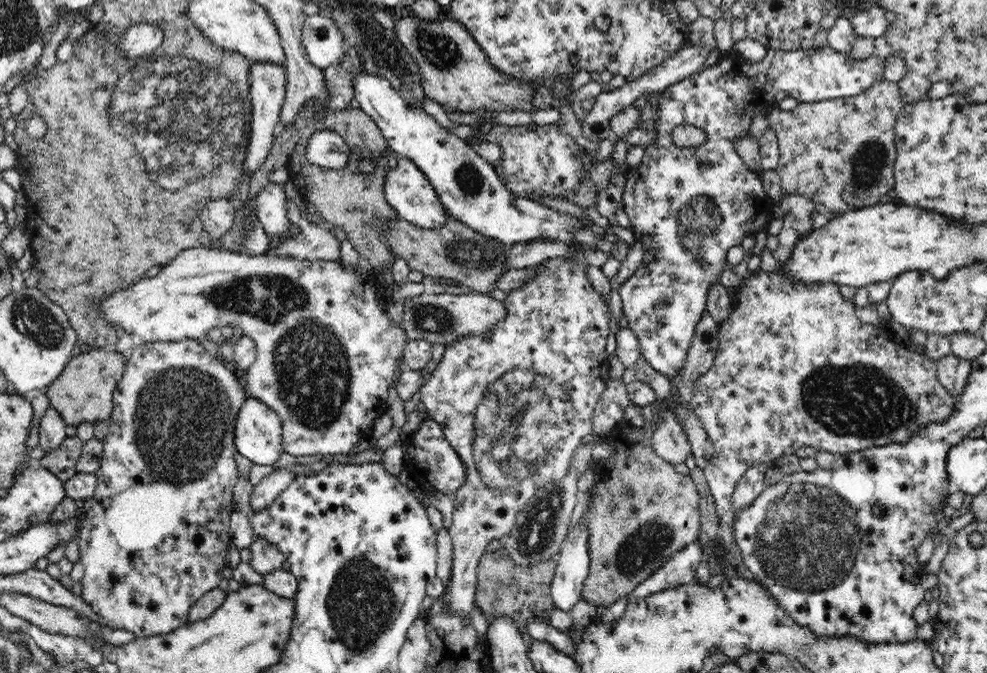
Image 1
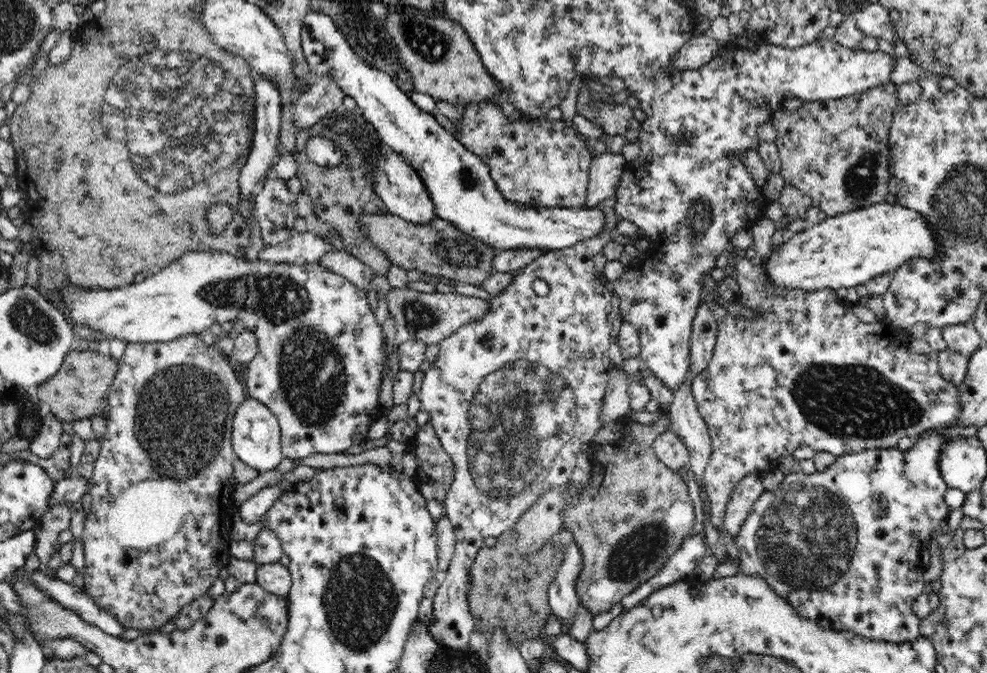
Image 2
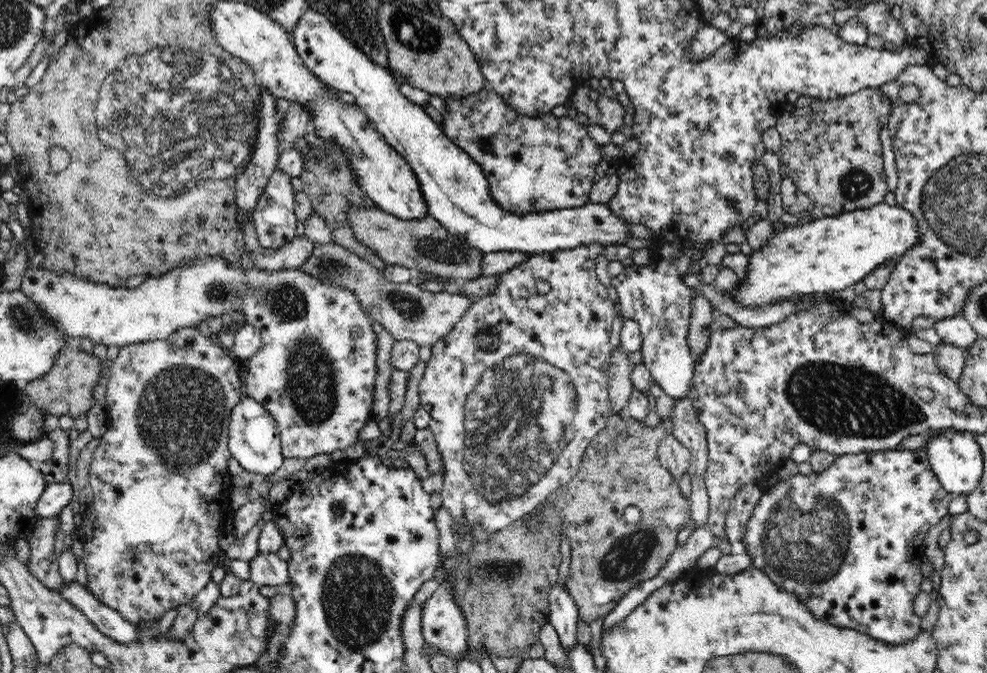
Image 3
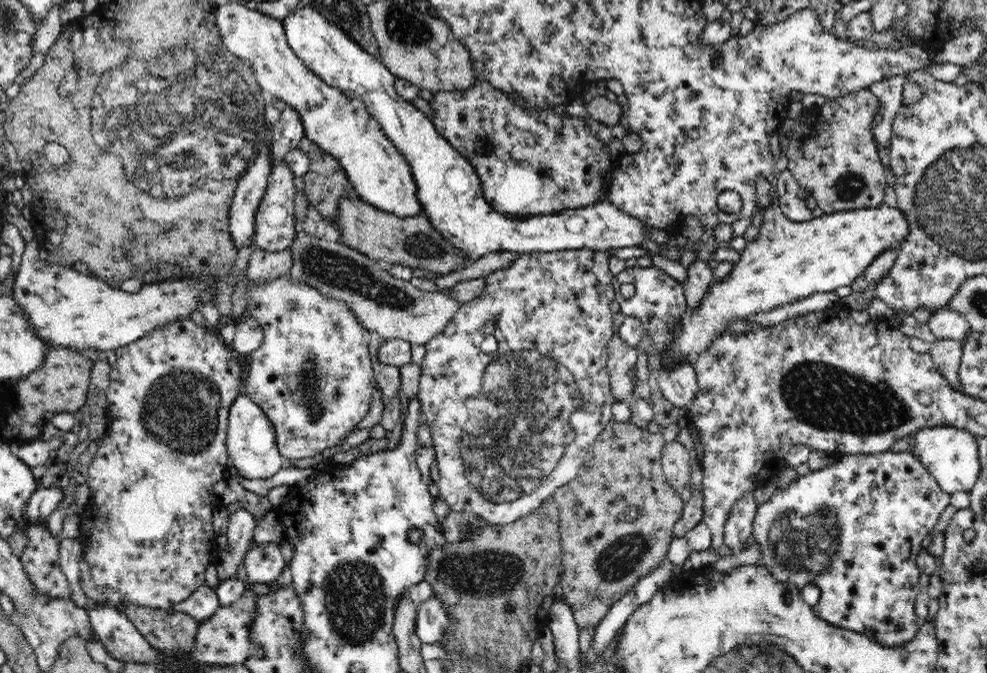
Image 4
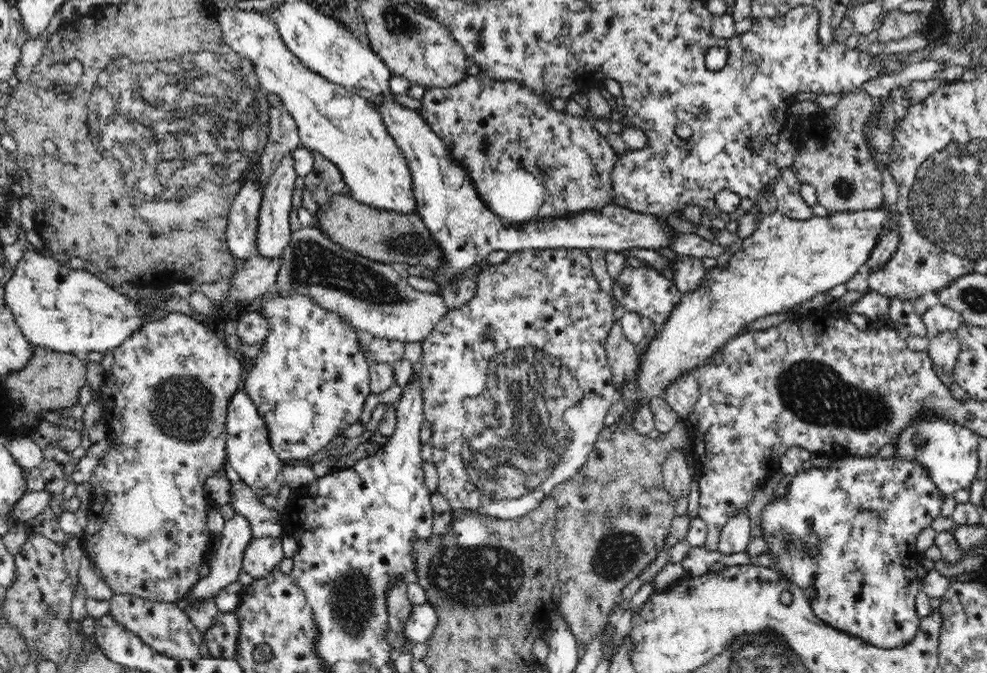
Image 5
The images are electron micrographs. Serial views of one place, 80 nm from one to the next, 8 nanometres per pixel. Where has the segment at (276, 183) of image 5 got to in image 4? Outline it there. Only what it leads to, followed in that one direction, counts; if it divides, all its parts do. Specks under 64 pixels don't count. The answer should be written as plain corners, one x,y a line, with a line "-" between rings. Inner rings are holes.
284,163
275,166
269,176
267,189
257,207
255,218
255,234
253,239
256,241
258,249
278,251
289,248
297,237
295,228
295,192
294,174
292,170

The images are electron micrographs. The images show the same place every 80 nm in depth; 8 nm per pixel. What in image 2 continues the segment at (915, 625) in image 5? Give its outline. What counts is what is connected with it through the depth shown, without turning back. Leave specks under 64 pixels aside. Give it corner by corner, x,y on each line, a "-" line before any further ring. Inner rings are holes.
929,429
928,433
922,432
922,438
916,439
914,445
902,451
898,447
878,448
864,450
854,454
843,454
837,457
836,462
822,470
815,471
812,474
792,473
785,475
776,490
764,491
760,498
757,498
749,514
745,517
743,523
737,530
735,543
739,550
739,574
756,574
758,578
764,578
764,581
789,605
800,618
810,620
813,624
818,624
824,629
834,629
836,633
854,633
858,637
864,637
870,641
883,641
890,643
909,642
918,639
918,628
920,628
920,618
913,612
913,606
916,600
924,592
926,566
920,559
920,548
924,546
930,537
930,532
940,524
943,524
948,517
948,504
944,501
944,494
948,490
948,485
941,477
939,469
939,454
943,444
948,440
942,435
936,435
938,429

